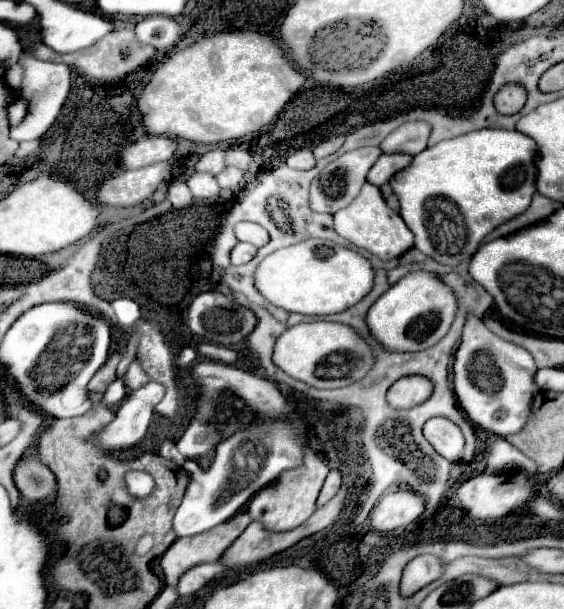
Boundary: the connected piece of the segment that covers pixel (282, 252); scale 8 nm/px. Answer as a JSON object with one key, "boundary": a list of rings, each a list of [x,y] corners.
{"boundary":[[[310,240],[290,248],[280,248],[266,256],[254,272],[256,290],[278,308],[304,316],[338,314],[360,302],[374,284],[374,270],[370,262],[348,248],[334,242]]]}

